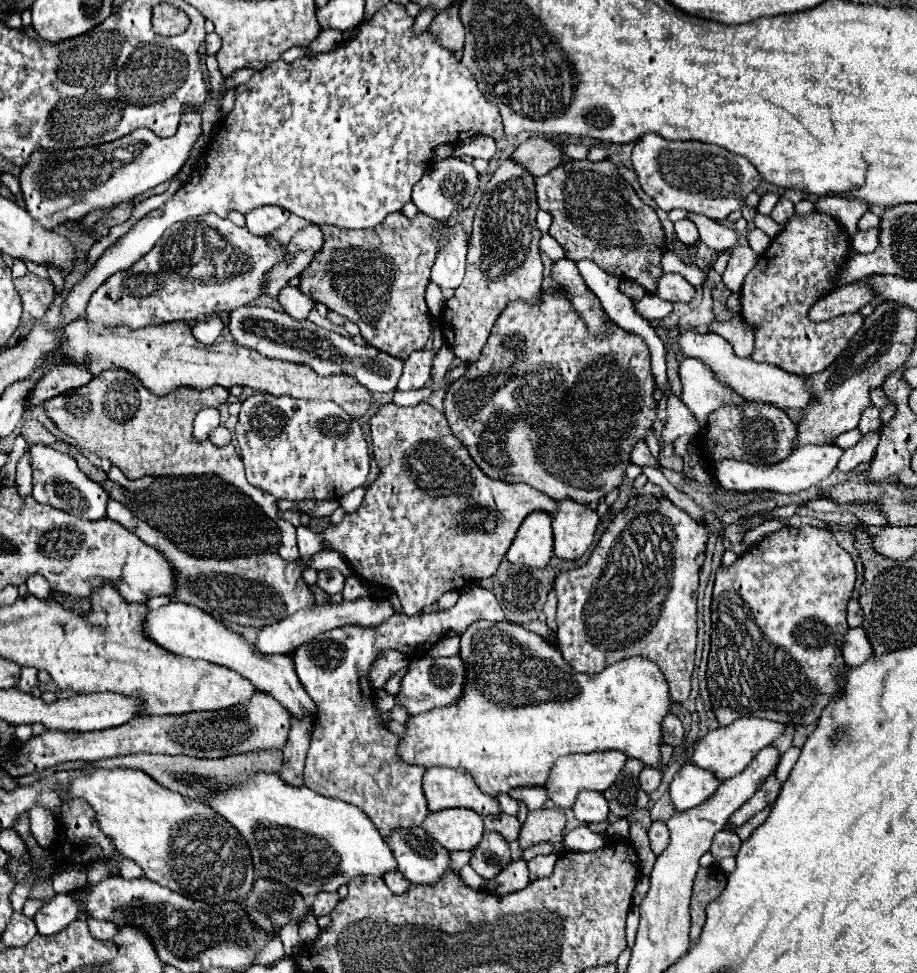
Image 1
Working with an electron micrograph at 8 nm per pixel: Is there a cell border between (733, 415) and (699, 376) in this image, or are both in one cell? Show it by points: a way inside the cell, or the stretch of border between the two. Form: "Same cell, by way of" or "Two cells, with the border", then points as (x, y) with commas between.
Two cells, with the border (702, 435), (705, 429), (707, 429), (708, 416), (713, 410), (719, 409), (723, 404), (737, 404), (739, 406), (739, 404), (745, 404), (747, 400)

